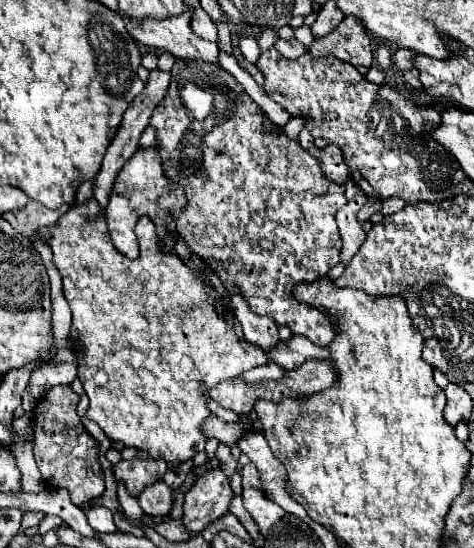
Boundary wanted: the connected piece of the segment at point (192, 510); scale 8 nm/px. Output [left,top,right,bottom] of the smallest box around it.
[183,470,233,532]

